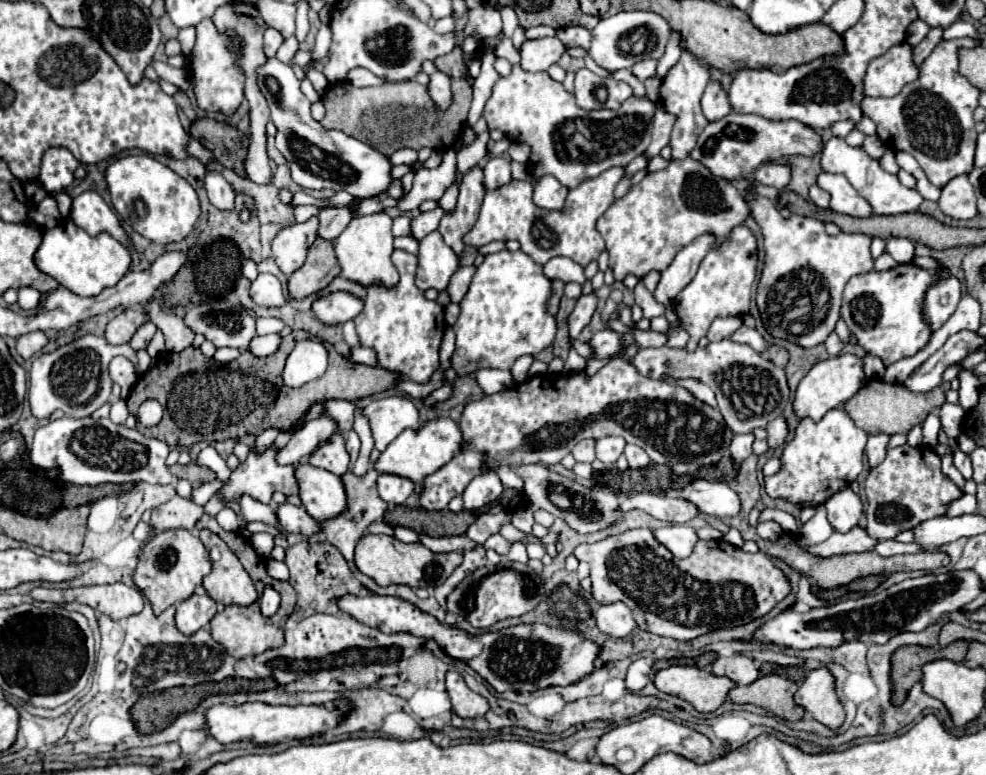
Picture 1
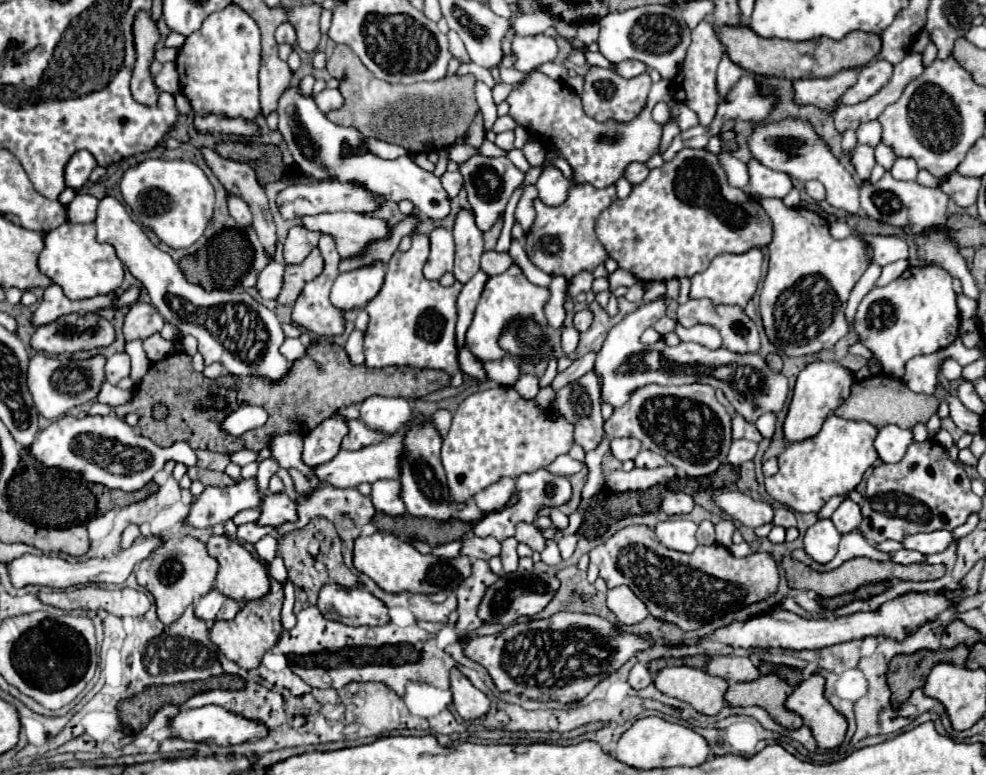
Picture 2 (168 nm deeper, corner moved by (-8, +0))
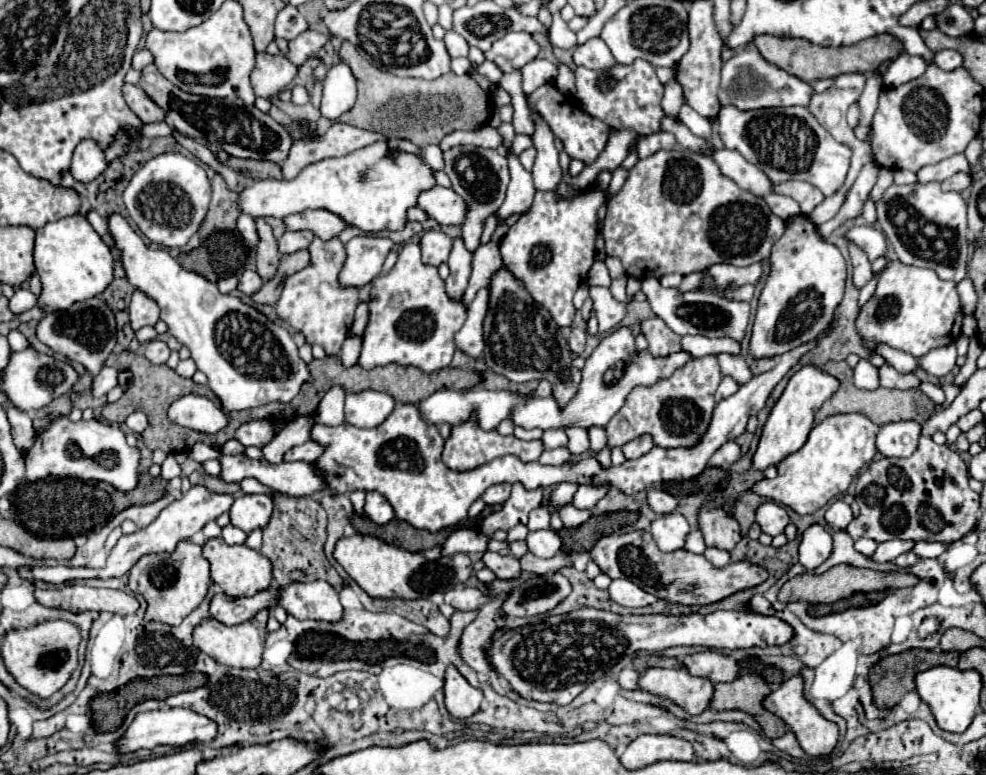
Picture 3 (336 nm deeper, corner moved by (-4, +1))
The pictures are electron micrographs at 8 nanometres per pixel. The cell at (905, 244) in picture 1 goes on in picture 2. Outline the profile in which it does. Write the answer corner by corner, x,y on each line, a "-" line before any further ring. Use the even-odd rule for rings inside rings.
873,235
869,239
869,245
873,249
873,261
879,263
881,267
887,263
893,263
897,259
909,257
909,247
907,247
905,239
895,237
895,235

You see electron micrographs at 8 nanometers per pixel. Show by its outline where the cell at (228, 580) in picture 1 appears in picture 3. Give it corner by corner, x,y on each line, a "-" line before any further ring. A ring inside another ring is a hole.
211,538
203,546
203,556
211,564
211,578
215,584
221,586
221,590
231,598
241,596
253,596
261,590
267,590
271,586
271,562
263,558
257,550
251,550
247,546
229,546
223,538

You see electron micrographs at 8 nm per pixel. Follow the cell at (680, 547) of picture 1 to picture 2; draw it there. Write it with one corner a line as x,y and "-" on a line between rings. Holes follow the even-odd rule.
671,519
665,523
657,523
655,535
659,543
663,543
667,549
691,553
697,547
697,523
689,519

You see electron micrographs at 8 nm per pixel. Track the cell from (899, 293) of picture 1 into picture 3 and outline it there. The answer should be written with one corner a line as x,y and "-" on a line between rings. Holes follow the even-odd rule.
893,260
893,262
889,262
889,268
881,274
873,298
861,306
855,326
857,326
857,332
859,332
865,348
869,348
869,350
875,350
879,344
887,344
895,350
903,350
913,356
923,356
925,352
929,352
933,348
953,344
961,334
961,322
963,322
963,310
961,310
959,294
955,290
955,282
941,280
929,268
907,266
907,264
901,264
899,260

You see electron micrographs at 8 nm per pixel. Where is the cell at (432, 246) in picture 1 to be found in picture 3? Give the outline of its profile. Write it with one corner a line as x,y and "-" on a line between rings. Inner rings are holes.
429,230
421,236
421,250
423,250
423,264
439,266
447,262
451,252
453,240
441,230

